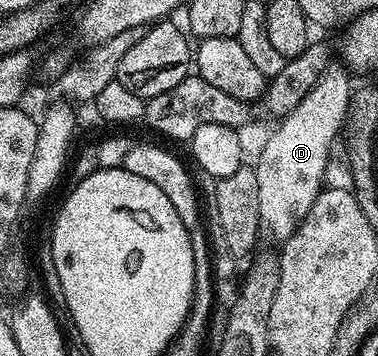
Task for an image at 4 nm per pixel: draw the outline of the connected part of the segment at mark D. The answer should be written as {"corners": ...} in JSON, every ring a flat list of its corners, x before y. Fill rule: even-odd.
{"corners":[[344,65,326,66,319,80,315,80,311,92,307,92,296,108,276,123,277,131,266,140,261,155,255,161,261,228,277,244,283,244,295,233,323,189,321,181,329,166,329,149,333,146,333,137,342,133,345,120,349,117,349,77,350,71]]}

